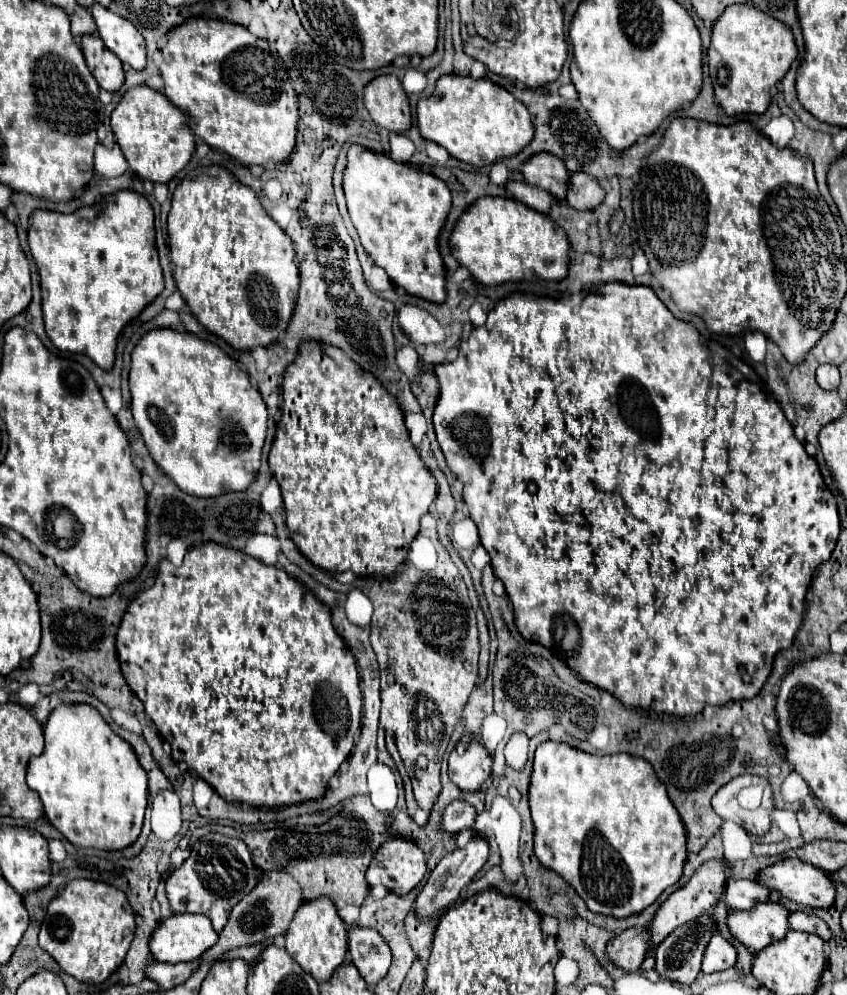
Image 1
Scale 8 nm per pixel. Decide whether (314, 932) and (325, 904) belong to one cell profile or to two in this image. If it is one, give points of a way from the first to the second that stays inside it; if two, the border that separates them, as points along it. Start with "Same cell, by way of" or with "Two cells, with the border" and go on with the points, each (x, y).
Same cell, by way of (319, 924)

